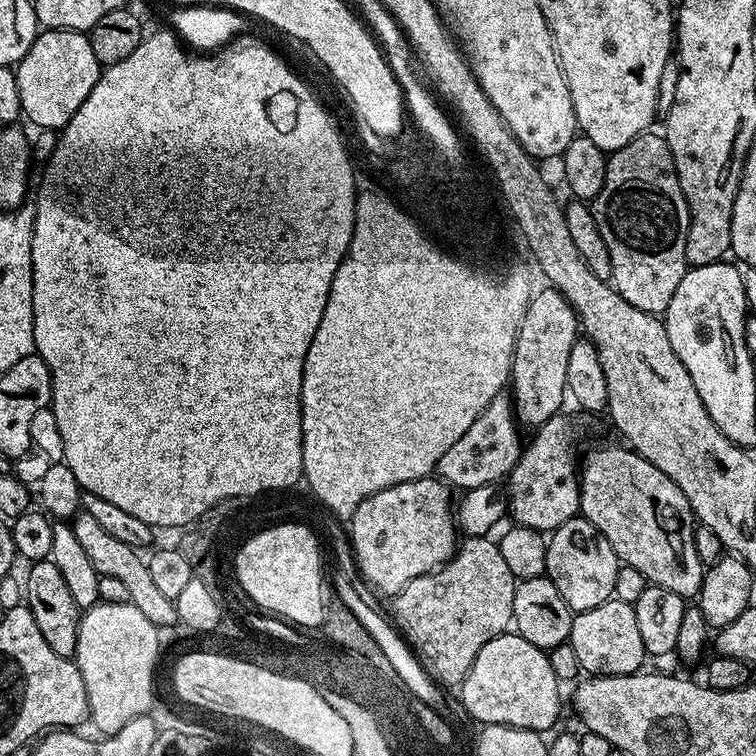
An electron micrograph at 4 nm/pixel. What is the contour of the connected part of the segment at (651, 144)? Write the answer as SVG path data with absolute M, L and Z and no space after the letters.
M649 130L608 156L606 182L590 207L610 250L610 283L630 306L662 314L678 290L686 269L688 207L678 182L674 158L663 135Z

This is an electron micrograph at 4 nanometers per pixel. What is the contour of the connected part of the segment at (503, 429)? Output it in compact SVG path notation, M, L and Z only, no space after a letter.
M504 394L495 396L490 406L486 406L486 410L474 418L474 426L470 426L470 430L466 430L466 434L462 434L462 438L458 438L458 442L454 442L454 446L450 446L442 458L438 458L435 475L456 490L503 481L518 462L522 451L519 431L521 429L512 411L511 399Z

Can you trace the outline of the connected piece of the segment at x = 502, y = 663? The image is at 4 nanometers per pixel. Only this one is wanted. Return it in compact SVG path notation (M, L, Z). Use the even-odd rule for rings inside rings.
M509 630L478 650L478 658L474 658L474 666L458 685L458 692L465 710L481 725L501 724L544 734L547 728L557 727L560 688L561 681L550 670L548 652Z

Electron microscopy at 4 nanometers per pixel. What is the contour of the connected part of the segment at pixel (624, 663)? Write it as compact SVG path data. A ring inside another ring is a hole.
M615 598L602 602L585 612L577 612L572 617L572 629L567 643L572 645L574 654L578 654L578 662L585 673L598 676L629 676L632 672L641 671L645 667L646 653L642 646L642 634L638 630L638 618L633 605Z

